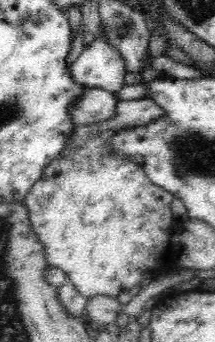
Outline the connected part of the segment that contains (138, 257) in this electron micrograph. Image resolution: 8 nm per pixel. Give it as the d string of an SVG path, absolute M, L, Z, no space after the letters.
M107 130L101 133L94 133L88 135L81 147L77 149L63 149L61 153L50 161L50 164L46 166L40 180L32 185L32 188L28 191L28 194L24 198L24 205L28 209L28 219L30 219L30 226L38 240L44 245L44 251L46 251L46 261L50 267L59 268L68 275L69 281L75 287L75 290L82 294L87 300L94 298L94 296L110 296L111 298L117 298L123 292L129 292L130 289L134 289L137 285L140 286L141 282L145 280L152 281L159 277L164 277L166 274L171 273L173 270L177 271L176 263L178 261L178 255L181 249L180 244L180 232L182 225L174 217L172 209L170 209L170 203L173 199L173 194L154 185L144 169L139 164L134 163L130 157L124 157L118 155L118 153L110 153L108 149L108 142L110 138L116 134L117 130Z

